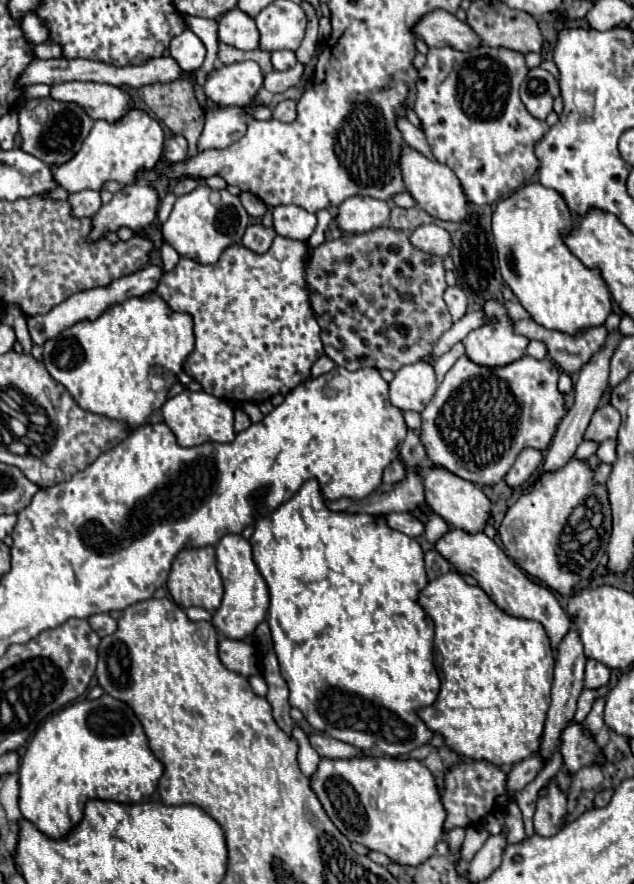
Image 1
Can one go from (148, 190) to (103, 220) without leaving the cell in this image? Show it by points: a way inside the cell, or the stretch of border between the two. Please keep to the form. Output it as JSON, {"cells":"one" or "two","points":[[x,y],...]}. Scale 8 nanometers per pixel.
{"cells":"one","points":[[110,221]]}

